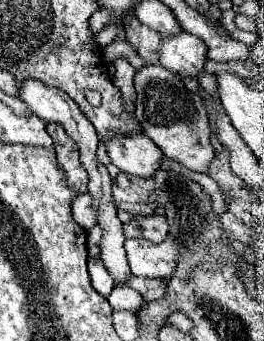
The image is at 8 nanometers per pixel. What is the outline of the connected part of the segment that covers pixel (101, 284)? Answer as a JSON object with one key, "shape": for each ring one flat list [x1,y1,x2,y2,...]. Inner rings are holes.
{"shape":[[90,257,90,259,88,259,88,271,90,271,90,277,92,277,92,287,94,287,100,295,108,297,110,291,112,291,112,287,114,287,114,283,112,283,112,277,110,277,110,273,106,271,102,259,100,259,100,257]]}

